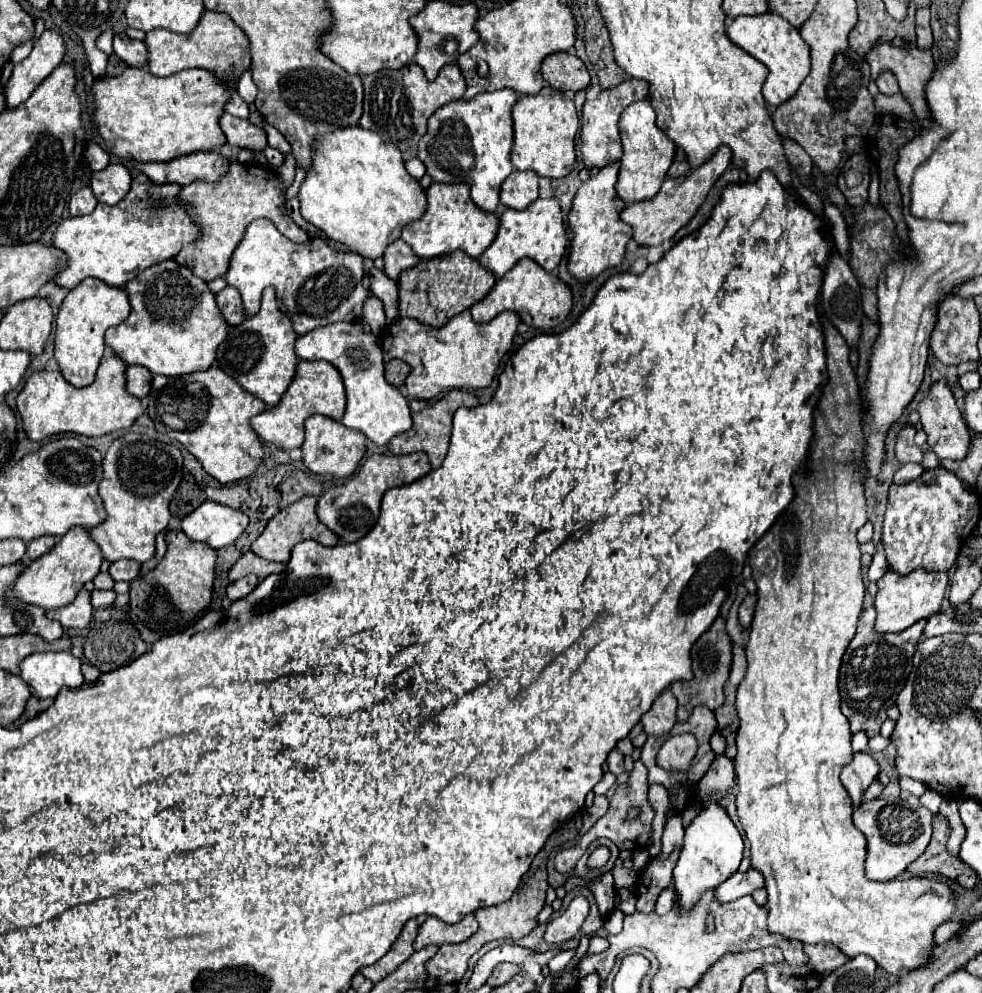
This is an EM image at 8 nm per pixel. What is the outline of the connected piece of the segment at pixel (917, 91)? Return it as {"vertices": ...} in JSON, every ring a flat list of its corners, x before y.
{"vertices":[[882,43,882,45,876,45,868,57,866,57,870,69,872,69,872,79,876,81,876,77,882,73,882,71,892,71,898,85,900,85,900,91,904,95,904,99,912,105,916,117,920,121,924,119,930,119,930,113,928,113,928,105,926,105,926,99,924,99,924,85,930,81,932,73,934,73,934,59,932,59,932,51,930,49,898,49,894,47,892,43]]}

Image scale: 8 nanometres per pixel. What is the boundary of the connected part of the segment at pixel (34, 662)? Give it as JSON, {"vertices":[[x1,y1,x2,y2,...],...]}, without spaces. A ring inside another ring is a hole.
{"vertices":[[68,651,34,653,20,665,20,677,36,697,56,697,62,687,80,687,84,683,80,659]]}

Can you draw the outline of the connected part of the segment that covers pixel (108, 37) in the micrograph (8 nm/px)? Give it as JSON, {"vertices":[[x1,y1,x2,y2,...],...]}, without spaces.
{"vertices":[[112,29,104,31,96,39,96,46,104,53,107,53,107,55,111,55,113,53,112,48,113,37,114,32]]}

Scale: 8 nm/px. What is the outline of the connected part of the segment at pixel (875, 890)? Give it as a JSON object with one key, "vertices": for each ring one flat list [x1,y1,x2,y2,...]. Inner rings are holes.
{"vertices":[[820,315,822,327,824,327,824,339,826,339,826,359,828,359,828,381,822,387,820,399,814,407,814,435,810,441,808,457,806,457,806,473,796,473,792,477,794,485,794,499,792,503,778,515,776,523,764,533,764,537,750,549,750,565,752,565,752,579,756,581,758,587,758,603,754,611,754,619,750,625,750,637,746,645,746,661,748,669,744,679,738,685,738,695,736,695,736,711,740,717,740,729,736,735,736,745,738,745,738,755,734,757,734,767,736,767,736,783,738,783,738,793,736,793,736,807,738,807,738,817,740,823,746,831,746,837,750,841,750,853,752,853,752,867,762,871,766,879,766,891,768,891,768,931,770,933,780,933,786,939,796,939,800,943,832,943,836,945,842,953,848,957,856,957,860,953,872,957,878,967,884,971,898,975,902,969,910,971,920,965,924,965,934,949,934,931,940,923,948,921,954,913,954,899,952,899,952,889,940,881,934,879,892,879,892,881,870,881,864,873,864,861,866,861,866,839,864,835,854,827,852,823,852,801,846,797,846,789,842,789,840,783,840,771,842,767,852,759,852,747,850,747,850,725,848,719,840,711,840,693,838,693,838,669,842,655,852,641,856,633,856,621,862,611,864,603,864,579,862,579,862,565,860,565,860,549,856,541,856,531,866,523,866,499,864,499,864,485,858,475,854,475,854,459,860,457,862,449,862,431,860,431,860,401,858,401,858,381,856,373,848,361,848,345,846,339,826,321,824,315]]}

